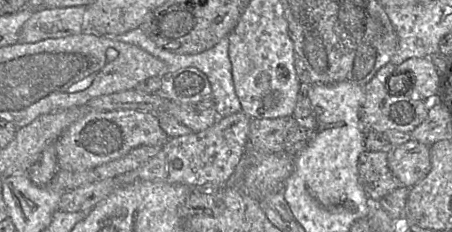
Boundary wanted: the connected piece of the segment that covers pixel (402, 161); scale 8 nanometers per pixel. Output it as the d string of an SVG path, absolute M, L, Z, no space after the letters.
M411 139L387 153L389 169L404 187L412 188L431 171L430 146L418 141Z

